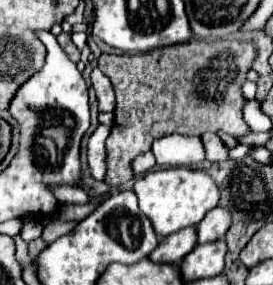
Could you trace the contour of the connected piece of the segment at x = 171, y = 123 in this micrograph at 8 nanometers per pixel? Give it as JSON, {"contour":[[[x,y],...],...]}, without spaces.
{"contour":[[[194,39],[184,45],[170,45],[144,55],[102,53],[98,57],[98,69],[112,81],[116,91],[116,117],[112,133],[106,139],[108,171],[104,183],[110,187],[128,183],[134,177],[130,167],[134,157],[150,151],[152,141],[164,135],[178,131],[192,131],[180,135],[202,135],[204,131],[216,133],[218,129],[228,135],[246,135],[250,129],[242,119],[246,101],[240,87],[246,81],[254,57],[256,49],[250,43],[238,43],[234,39]]]}

